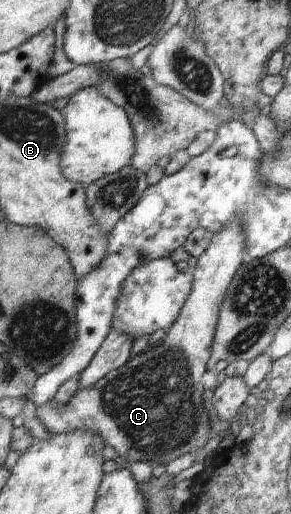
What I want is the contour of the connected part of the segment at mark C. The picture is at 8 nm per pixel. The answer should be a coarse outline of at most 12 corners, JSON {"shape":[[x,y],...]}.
{"shape":[[214,234],[160,344],[68,403],[53,434],[92,431],[128,462],[167,466],[214,434],[202,376],[244,259]]}

